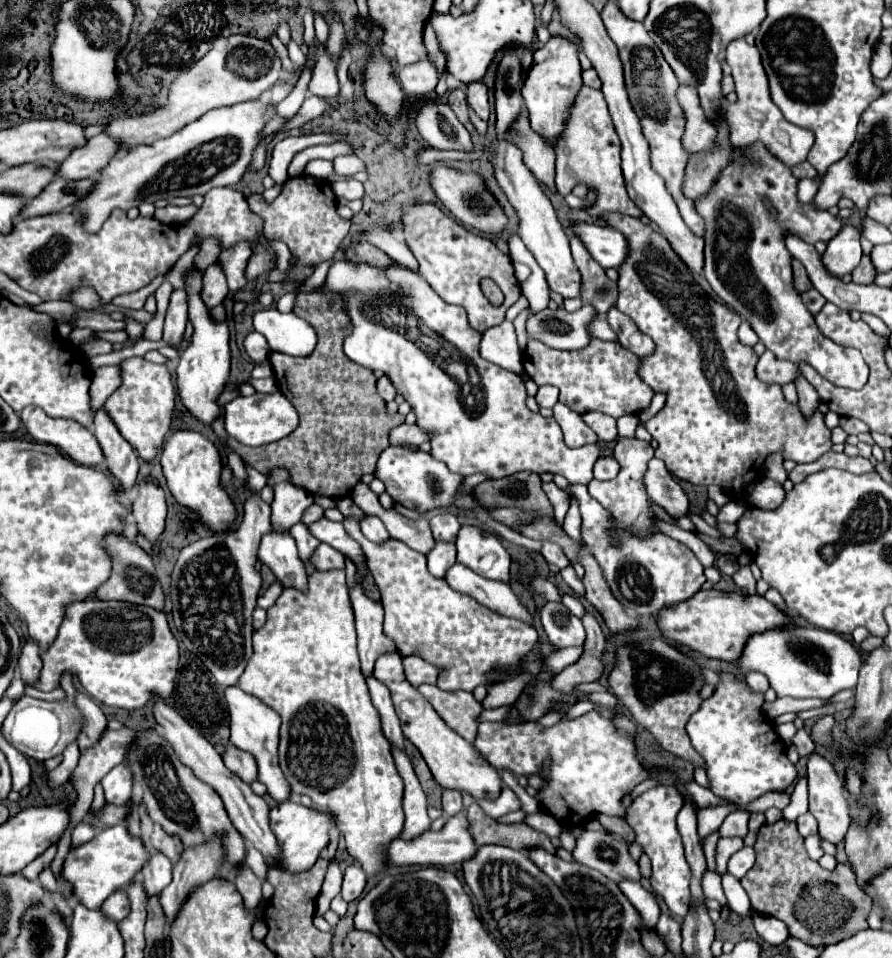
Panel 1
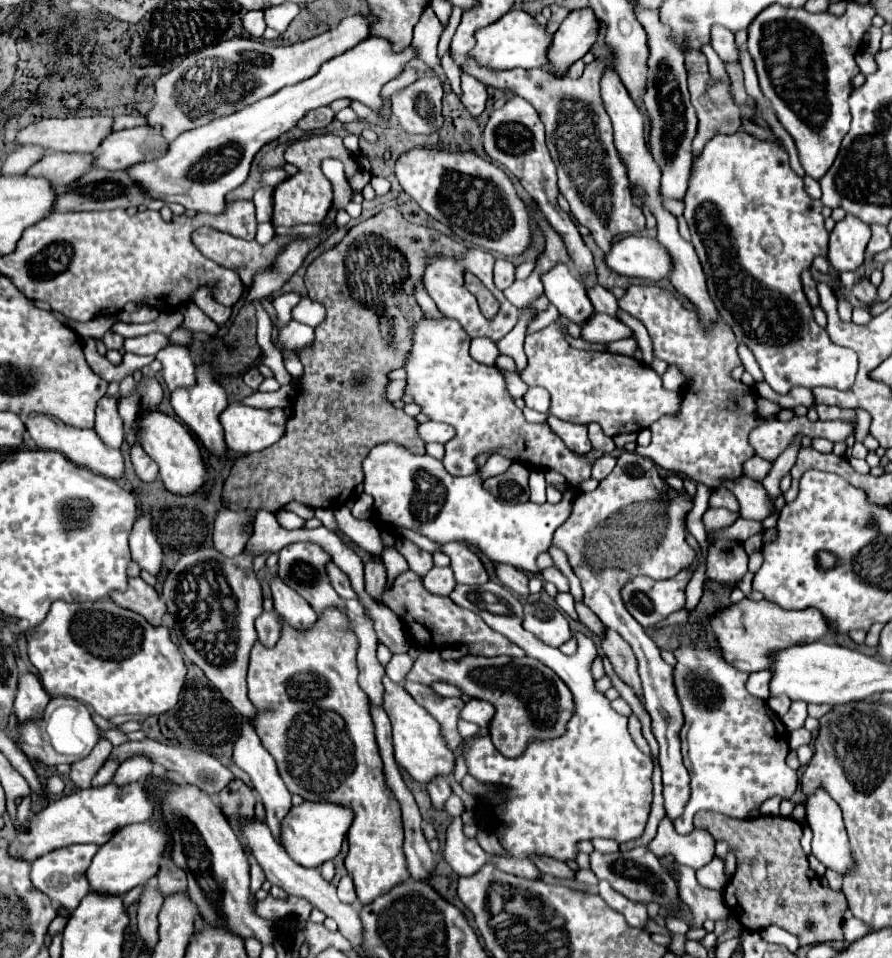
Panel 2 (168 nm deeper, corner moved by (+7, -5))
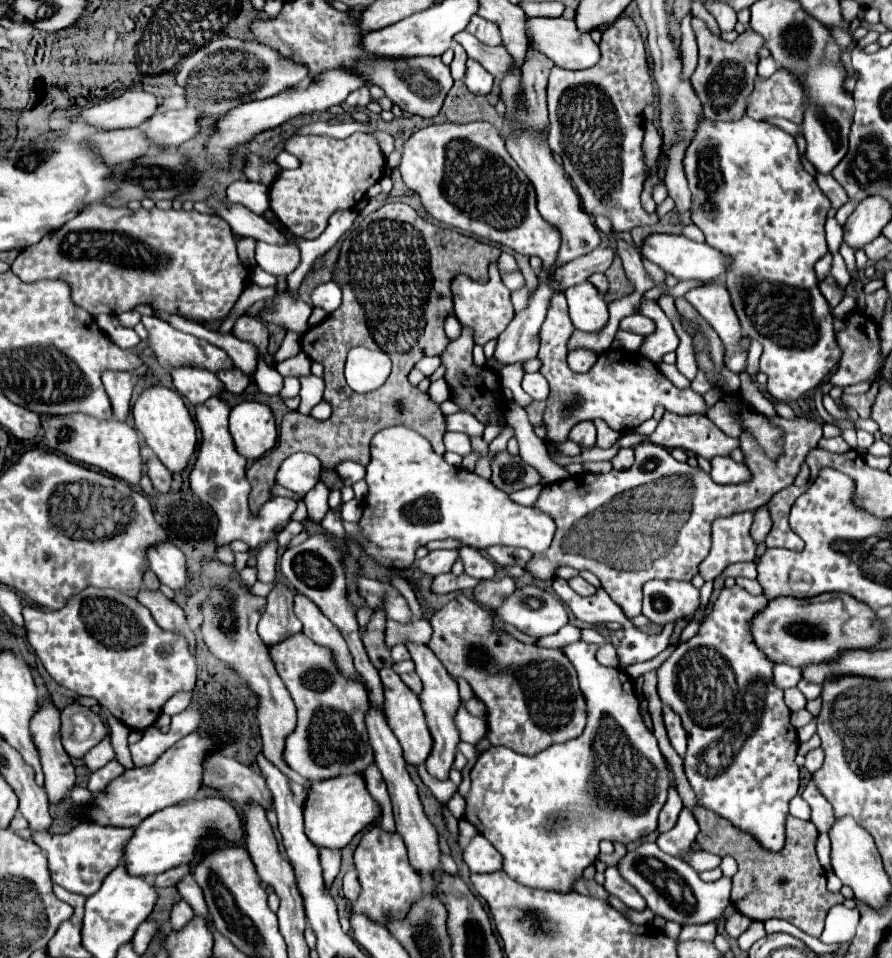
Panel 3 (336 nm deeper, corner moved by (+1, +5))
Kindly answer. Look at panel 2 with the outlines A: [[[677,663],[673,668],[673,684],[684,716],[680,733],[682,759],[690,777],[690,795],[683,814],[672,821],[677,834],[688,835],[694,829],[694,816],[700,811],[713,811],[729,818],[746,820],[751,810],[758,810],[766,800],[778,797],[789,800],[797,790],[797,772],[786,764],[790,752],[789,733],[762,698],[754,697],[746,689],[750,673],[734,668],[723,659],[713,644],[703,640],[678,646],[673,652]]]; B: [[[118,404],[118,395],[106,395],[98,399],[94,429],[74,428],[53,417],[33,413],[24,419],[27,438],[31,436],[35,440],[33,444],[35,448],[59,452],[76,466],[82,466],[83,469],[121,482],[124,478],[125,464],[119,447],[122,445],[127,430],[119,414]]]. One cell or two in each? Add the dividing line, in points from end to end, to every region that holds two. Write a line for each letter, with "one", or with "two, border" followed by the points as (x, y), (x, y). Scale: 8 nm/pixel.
A: one
B: two, border (94, 429), (108, 446), (118, 448)

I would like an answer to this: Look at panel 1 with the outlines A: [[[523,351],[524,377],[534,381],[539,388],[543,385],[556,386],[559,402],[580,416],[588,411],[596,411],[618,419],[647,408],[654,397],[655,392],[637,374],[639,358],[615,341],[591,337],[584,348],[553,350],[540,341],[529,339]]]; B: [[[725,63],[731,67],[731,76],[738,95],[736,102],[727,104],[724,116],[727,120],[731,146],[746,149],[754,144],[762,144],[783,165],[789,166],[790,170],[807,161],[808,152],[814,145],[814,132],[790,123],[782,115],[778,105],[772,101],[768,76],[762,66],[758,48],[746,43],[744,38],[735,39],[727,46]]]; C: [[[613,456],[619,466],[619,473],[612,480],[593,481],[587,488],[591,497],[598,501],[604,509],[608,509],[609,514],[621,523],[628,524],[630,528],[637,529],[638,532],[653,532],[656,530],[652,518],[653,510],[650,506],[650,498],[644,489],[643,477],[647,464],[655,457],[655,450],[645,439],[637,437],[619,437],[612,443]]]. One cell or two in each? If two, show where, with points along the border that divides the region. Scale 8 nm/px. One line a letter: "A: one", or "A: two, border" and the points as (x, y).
A: one
B: one
C: one

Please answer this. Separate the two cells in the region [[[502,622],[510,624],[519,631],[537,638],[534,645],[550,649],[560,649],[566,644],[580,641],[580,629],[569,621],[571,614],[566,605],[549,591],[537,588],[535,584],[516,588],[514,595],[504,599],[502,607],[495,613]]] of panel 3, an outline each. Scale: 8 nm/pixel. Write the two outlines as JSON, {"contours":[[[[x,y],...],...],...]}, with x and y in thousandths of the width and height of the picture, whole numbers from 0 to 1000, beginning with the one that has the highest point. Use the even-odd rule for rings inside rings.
{"contours":[[[[600,610],[578,614],[576,621],[568,622],[565,625],[563,634],[558,635],[555,642],[563,649],[572,651],[582,659],[602,667],[603,665],[611,665],[627,660],[631,653],[639,650],[641,644],[638,641],[638,636],[635,632],[631,632],[630,627],[621,619],[607,616]]],[[[636,650],[635,653],[631,653],[622,662],[603,665],[599,673],[617,677],[628,677],[635,672],[641,672],[647,669],[650,669],[650,657],[640,650]]]]}

